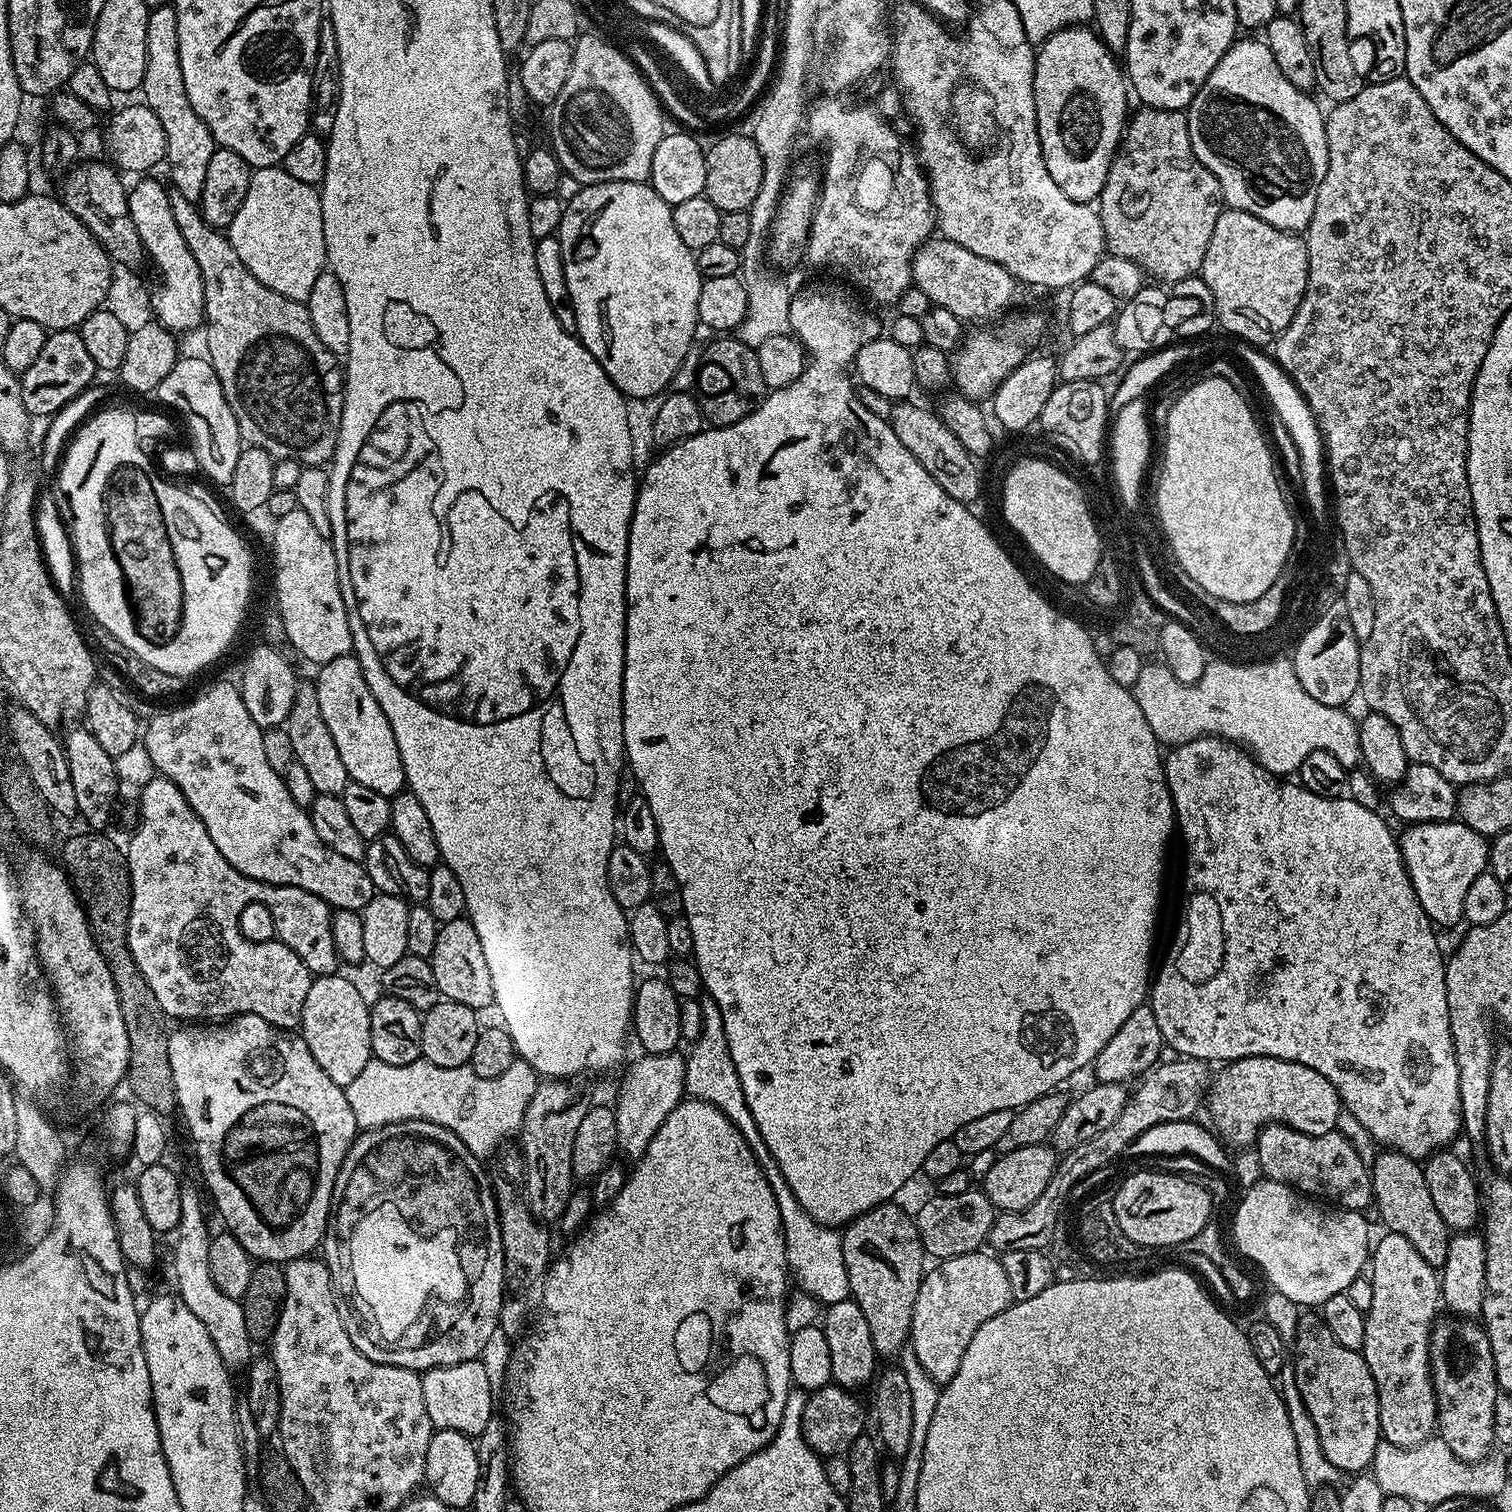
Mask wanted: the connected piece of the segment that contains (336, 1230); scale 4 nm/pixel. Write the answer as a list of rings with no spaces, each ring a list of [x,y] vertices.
[[[399,1120],[396,1124],[387,1124],[381,1128],[363,1129],[350,1146],[334,1182],[332,1208],[328,1212],[328,1225],[322,1241],[322,1259],[332,1279],[332,1292],[336,1295],[342,1326],[346,1326],[350,1342],[354,1342],[356,1349],[366,1358],[423,1374],[430,1368],[454,1366],[458,1362],[477,1359],[481,1355],[480,1351],[491,1342],[492,1335],[497,1335],[506,1291],[504,1255],[494,1188],[490,1176],[488,1180],[480,1164],[483,1164],[481,1159],[466,1150],[462,1138],[458,1138],[446,1126],[425,1120]]]

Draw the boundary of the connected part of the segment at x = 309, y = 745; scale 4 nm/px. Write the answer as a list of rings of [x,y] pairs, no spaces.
[[[301,679],[296,685],[294,706],[286,721],[286,729],[293,747],[295,763],[306,770],[310,782],[314,782],[314,790],[321,796],[340,796],[344,787],[350,783],[348,771],[338,755],[338,746],[334,746],[334,737],[326,730],[326,722],[322,718],[322,709],[318,706],[316,685],[311,679]]]

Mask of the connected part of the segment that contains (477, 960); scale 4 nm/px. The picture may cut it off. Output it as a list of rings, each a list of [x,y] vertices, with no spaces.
[[[467,918],[446,921],[439,925],[438,942],[430,957],[434,970],[434,982],[445,1000],[462,1002],[477,1010],[491,1009],[494,1004],[494,986],[490,982],[490,966],[486,966],[486,954],[482,954],[482,942],[478,942],[478,930]]]

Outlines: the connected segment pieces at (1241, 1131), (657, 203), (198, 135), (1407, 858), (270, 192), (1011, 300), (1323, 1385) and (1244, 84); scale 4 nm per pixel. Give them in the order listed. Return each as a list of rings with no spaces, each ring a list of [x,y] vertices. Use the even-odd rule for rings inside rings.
[[[1247,1056],[1241,1060],[1229,1060],[1226,1066],[1220,1073],[1211,1077],[1210,1083],[1206,1089],[1206,1112],[1208,1108],[1208,1116],[1212,1119],[1211,1127],[1218,1133],[1219,1139],[1223,1141],[1225,1145],[1233,1146],[1236,1150],[1247,1149],[1249,1146],[1257,1143],[1260,1135],[1261,1128],[1266,1124],[1287,1124],[1289,1128],[1298,1130],[1299,1132],[1305,1132],[1311,1136],[1321,1136],[1327,1132],[1337,1131],[1336,1123],[1340,1117],[1342,1111],[1342,1105],[1340,1103],[1340,1095],[1337,1094],[1336,1088],[1326,1078],[1322,1078],[1322,1074],[1318,1074],[1318,1070],[1314,1070],[1310,1066],[1302,1066],[1298,1062],[1290,1062],[1289,1060],[1283,1060],[1282,1058],[1270,1058],[1269,1056]]]
[[[602,182],[601,184],[586,184],[569,199],[564,206],[562,222],[558,239],[562,246],[562,258],[564,259],[564,273],[566,274],[566,286],[568,287],[568,303],[571,304],[576,315],[575,335],[594,354],[594,358],[606,370],[606,374],[614,382],[614,386],[625,397],[633,401],[644,400],[647,396],[659,397],[671,385],[676,377],[677,370],[682,362],[693,351],[692,339],[698,329],[698,294],[702,277],[696,265],[696,253],[678,238],[678,230],[674,230],[674,218],[672,217],[672,205],[668,204],[658,193],[654,191],[648,182]]]
[[[175,7],[151,9],[146,30],[146,74],[142,85],[142,100],[150,110],[154,110],[154,114],[158,114],[158,122],[162,122],[162,130],[166,134],[166,169],[172,179],[171,187],[182,194],[182,198],[196,202],[206,182],[206,166],[210,166],[210,158],[218,145],[206,122],[194,114],[190,98],[186,98],[182,62],[178,54],[178,18]]]
[[[1456,818],[1436,823],[1410,824],[1403,830],[1405,832],[1399,833],[1398,836],[1400,854],[1404,859],[1404,866],[1422,910],[1433,925],[1441,929],[1448,928],[1451,924],[1461,923],[1464,920],[1466,890],[1470,890],[1474,878],[1478,878],[1488,868],[1489,841],[1482,834],[1470,830],[1470,826],[1461,824]]]
[[[283,166],[253,171],[250,190],[246,190],[246,198],[226,235],[246,270],[262,286],[270,286],[270,290],[291,300],[307,301],[314,282],[326,271],[320,193],[313,185],[298,182]]]
[[[930,238],[912,255],[912,284],[918,290],[922,290],[935,307],[945,308],[962,322],[969,322],[968,320],[990,322],[988,320],[1002,313],[1005,315],[1010,310],[1008,308],[1015,304],[1020,290],[1019,281],[1014,279],[1004,267],[943,238]]]
[[[1319,1315],[1304,1316],[1296,1324],[1296,1361],[1292,1368],[1296,1371],[1294,1383],[1298,1394],[1313,1419],[1318,1432],[1318,1440],[1326,1458],[1330,1460],[1340,1474],[1360,1474],[1371,1465],[1374,1450],[1382,1442],[1380,1434],[1380,1411],[1378,1410],[1378,1390],[1374,1386],[1374,1374],[1370,1374],[1370,1366],[1366,1366],[1363,1352],[1346,1350],[1346,1346],[1338,1346],[1334,1342],[1334,1334],[1326,1330]]]
[[[1240,38],[1222,54],[1222,62],[1210,70],[1210,78],[1202,82],[1186,109],[1190,146],[1198,162],[1218,178],[1223,203],[1228,208],[1254,214],[1283,232],[1297,234],[1307,229],[1314,214],[1318,186],[1322,186],[1322,178],[1326,178],[1328,165],[1326,116],[1308,96],[1311,95],[1305,89],[1295,88],[1290,78],[1278,70],[1278,62],[1274,62],[1274,54],[1270,54],[1263,39]]]

